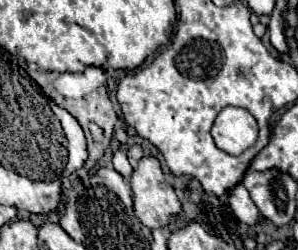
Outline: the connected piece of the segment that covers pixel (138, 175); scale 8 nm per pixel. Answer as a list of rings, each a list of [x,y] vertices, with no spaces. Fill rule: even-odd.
[[[143,157],[137,163],[137,167],[133,169],[133,175],[131,175],[131,189],[133,189],[135,215],[149,229],[167,227],[169,219],[181,211],[181,203],[179,203],[173,187],[165,181],[161,165],[159,165],[159,161],[155,157]]]

